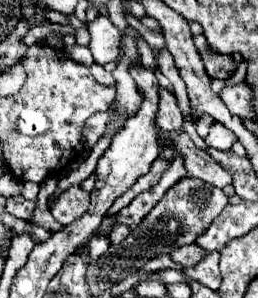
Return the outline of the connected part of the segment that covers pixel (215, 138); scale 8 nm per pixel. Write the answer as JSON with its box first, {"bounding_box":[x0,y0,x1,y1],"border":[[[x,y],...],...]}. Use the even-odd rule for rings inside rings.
{"bounding_box":[206,122,238,150],"border":[[[216,122],[210,128],[210,134],[206,136],[206,144],[216,150],[230,150],[232,144],[236,144],[236,142],[238,142],[238,138],[234,138],[234,132],[226,130],[226,126],[222,126],[220,122]]]}

